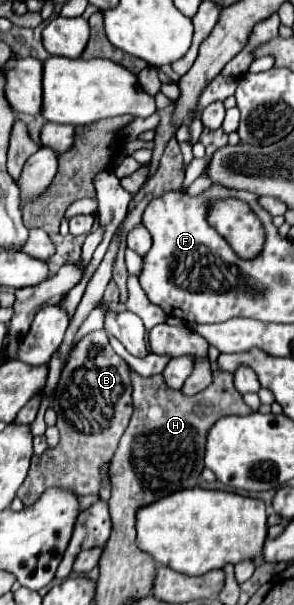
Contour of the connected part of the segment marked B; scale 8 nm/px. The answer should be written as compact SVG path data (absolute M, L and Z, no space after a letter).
M93 331L85 339L81 339L75 347L75 351L71 353L69 363L65 365L65 369L61 373L61 379L59 379L59 385L55 391L55 399L51 405L57 413L57 429L61 433L59 445L53 449L47 449L43 455L33 455L29 475L17 491L17 497L23 501L25 507L35 503L35 499L39 499L39 495L47 487L71 487L79 495L97 495L99 493L101 481L103 481L99 467L111 461L111 457L119 445L119 439L125 433L129 419L133 415L131 393L133 393L133 389L131 389L129 365L113 351L113 347L109 345L107 333Z

